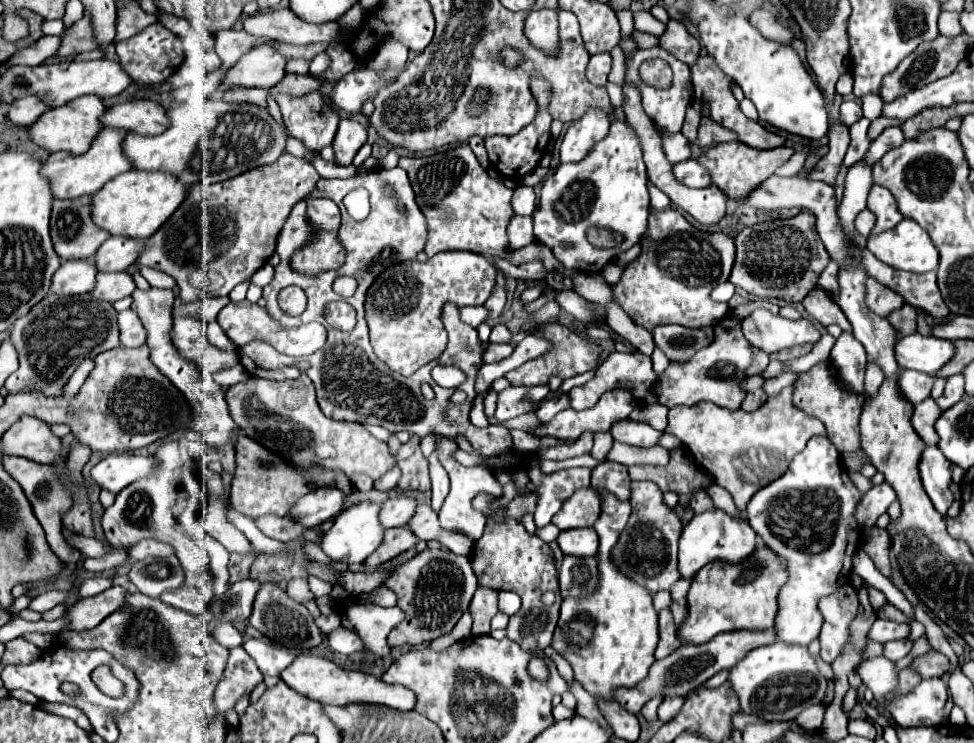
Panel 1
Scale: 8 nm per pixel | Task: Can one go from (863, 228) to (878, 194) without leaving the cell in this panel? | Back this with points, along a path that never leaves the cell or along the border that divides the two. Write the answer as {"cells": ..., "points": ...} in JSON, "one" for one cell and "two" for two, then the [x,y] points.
{"cells":"two","points":[[867,208],[876,216],[876,224],[870,236]]}

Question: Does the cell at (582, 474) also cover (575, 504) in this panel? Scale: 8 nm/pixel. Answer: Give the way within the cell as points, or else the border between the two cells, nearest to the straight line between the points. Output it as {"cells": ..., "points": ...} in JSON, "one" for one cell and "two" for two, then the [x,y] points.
{"cells":"two","points":[[552,524],[552,517],[558,514],[558,511],[562,509],[564,501],[575,490],[591,486]]}

